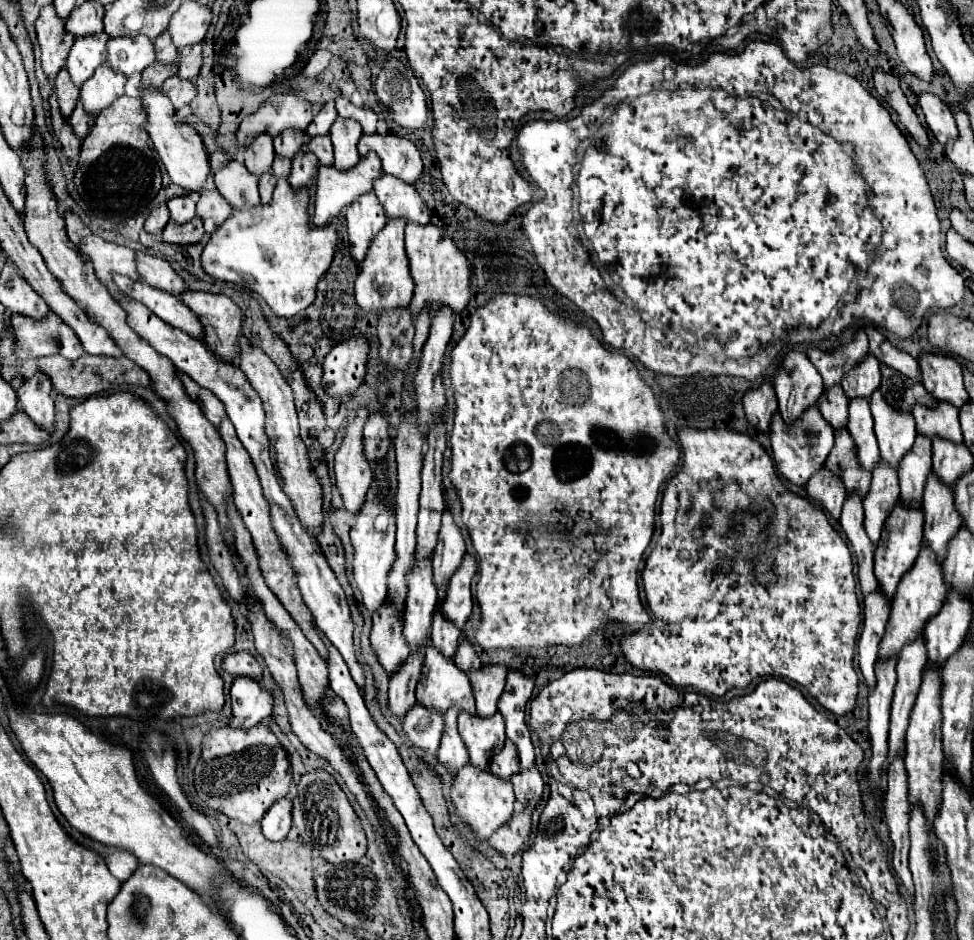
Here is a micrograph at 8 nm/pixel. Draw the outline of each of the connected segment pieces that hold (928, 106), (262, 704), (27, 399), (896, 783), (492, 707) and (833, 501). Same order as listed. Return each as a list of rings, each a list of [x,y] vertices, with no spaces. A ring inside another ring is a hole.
[[[922,93],[918,97],[918,103],[926,115],[926,123],[934,135],[934,139],[940,145],[946,145],[950,139],[958,137],[958,129],[956,129],[956,121],[952,111],[932,93]]]
[[[238,677],[232,683],[230,697],[232,697],[232,713],[240,729],[256,727],[264,717],[272,713],[272,697],[254,679]]]
[[[36,373],[32,379],[24,381],[18,389],[18,409],[22,409],[34,425],[38,425],[48,435],[54,433],[56,413],[52,399],[52,383],[44,373]]]
[[[898,759],[890,765],[888,771],[888,789],[884,795],[884,815],[888,821],[890,841],[892,841],[892,867],[896,875],[900,877],[906,893],[914,895],[912,875],[908,869],[908,819],[910,819],[910,807],[908,807],[908,789],[906,789],[906,769],[904,761]]]
[[[488,665],[468,673],[468,677],[470,677],[478,717],[492,717],[496,713],[496,703],[504,691],[506,667]]]
[[[820,469],[812,479],[806,483],[806,493],[812,501],[816,501],[832,519],[840,519],[842,505],[844,505],[844,487],[838,477],[834,477],[830,471]]]

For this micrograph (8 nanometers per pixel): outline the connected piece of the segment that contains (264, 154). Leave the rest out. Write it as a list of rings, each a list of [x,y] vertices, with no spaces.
[[[260,135],[256,137],[246,153],[244,153],[244,163],[250,169],[250,173],[254,175],[264,175],[268,173],[268,169],[272,169],[274,163],[274,147],[272,147],[272,137],[270,135]]]

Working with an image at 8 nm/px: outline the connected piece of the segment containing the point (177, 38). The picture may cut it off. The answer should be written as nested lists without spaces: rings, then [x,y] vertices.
[[[182,1],[180,9],[172,15],[168,25],[168,33],[176,49],[200,43],[208,31],[210,19],[212,13],[208,7],[196,1]]]

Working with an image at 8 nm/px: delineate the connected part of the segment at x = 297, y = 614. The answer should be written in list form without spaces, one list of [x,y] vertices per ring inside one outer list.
[[[222,419],[220,425],[218,425],[218,431],[226,443],[226,463],[228,463],[228,473],[230,473],[230,483],[234,487],[234,503],[244,519],[244,525],[250,529],[252,537],[254,537],[254,545],[258,549],[258,559],[260,559],[260,565],[262,565],[262,573],[264,573],[264,579],[266,579],[266,585],[270,585],[272,593],[282,601],[282,605],[286,607],[286,611],[294,617],[294,621],[298,621],[302,633],[312,641],[312,645],[318,649],[318,653],[322,657],[326,657],[326,647],[322,645],[322,641],[318,639],[318,635],[314,633],[314,619],[308,611],[308,607],[304,605],[302,601],[302,595],[298,591],[298,585],[296,585],[296,573],[286,557],[286,553],[282,551],[280,543],[278,543],[278,537],[270,525],[270,517],[268,517],[268,505],[266,505],[266,499],[262,495],[262,489],[260,489],[260,483],[258,483],[258,477],[256,477],[256,469],[250,461],[250,455],[246,453],[246,449],[242,447],[242,443],[238,441],[236,437],[236,431],[234,431],[234,425],[228,421],[228,419]]]

